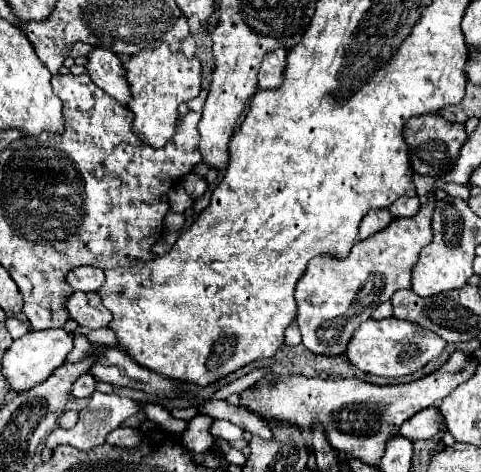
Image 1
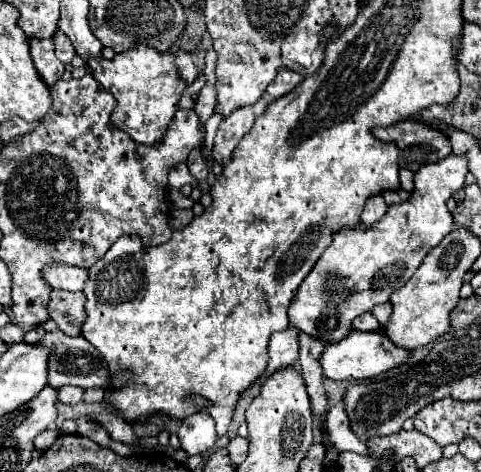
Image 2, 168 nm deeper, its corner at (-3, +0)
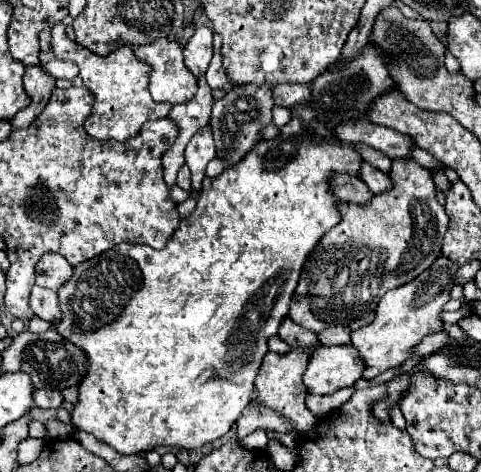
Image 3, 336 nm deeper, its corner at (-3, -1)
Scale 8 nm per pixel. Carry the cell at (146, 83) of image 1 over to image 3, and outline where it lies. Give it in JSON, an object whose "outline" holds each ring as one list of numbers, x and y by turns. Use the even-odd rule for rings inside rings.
{"outline":[[64,24,52,26,50,36,52,52,58,60,70,60,76,62,80,68,80,78,84,86,90,90,94,98,92,114,86,118,84,130,98,138,98,140,128,140,130,136,138,134,140,126,148,120,160,120,166,118,170,112,170,104,158,104,152,100,148,84,146,84,146,64,142,64,134,52,130,52,128,46,116,48,108,56,98,56,82,46,78,46,74,40,66,36]]}

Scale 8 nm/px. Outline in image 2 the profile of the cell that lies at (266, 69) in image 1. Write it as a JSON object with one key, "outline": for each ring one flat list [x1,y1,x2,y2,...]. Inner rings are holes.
{"outline":[[280,67,274,81,268,85,266,93,272,97,272,99,278,99,282,95,286,95,288,91,292,91,298,83,302,81,302,75,298,75,296,71,292,69,286,69,286,67]]}

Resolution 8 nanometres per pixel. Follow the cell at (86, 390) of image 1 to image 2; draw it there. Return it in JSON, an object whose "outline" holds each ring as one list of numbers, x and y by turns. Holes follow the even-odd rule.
{"outline":[[62,387,60,393,58,393,60,403,70,403,70,405,80,403,82,397,84,397,84,389,82,387]]}

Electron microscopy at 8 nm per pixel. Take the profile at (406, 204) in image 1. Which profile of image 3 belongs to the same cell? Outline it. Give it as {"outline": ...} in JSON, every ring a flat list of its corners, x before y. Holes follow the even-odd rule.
{"outline":[[362,162,358,178,360,178,362,182,366,182,366,186,368,186,374,194,384,192,386,188,390,188,390,178,388,178,388,174,386,174,386,172,380,172,378,168,374,168,374,166,368,164,368,162]]}

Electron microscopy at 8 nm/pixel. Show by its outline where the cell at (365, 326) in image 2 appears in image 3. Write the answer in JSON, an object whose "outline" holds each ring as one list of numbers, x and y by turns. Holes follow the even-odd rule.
{"outline":[[330,326,318,332,318,340,322,346,340,346,350,344,350,330,346,326]]}

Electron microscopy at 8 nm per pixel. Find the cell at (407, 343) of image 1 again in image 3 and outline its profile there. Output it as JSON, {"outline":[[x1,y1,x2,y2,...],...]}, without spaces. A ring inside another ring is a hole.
{"outline":[[350,344,320,346,312,352,304,372,304,386,308,394,334,394,338,388,352,386,362,378,362,358]]}

